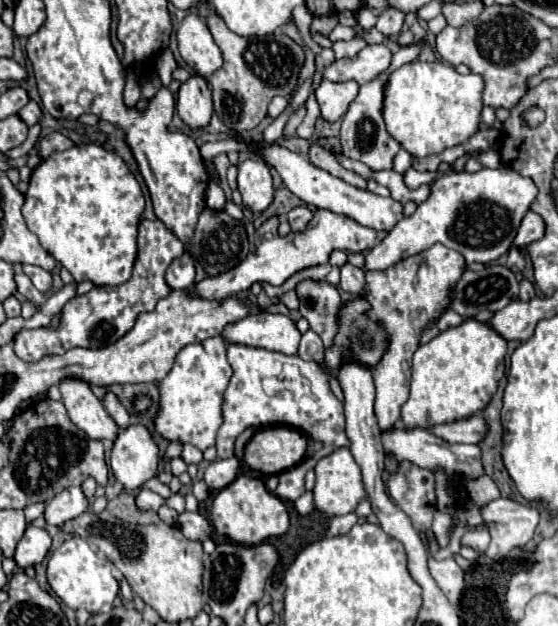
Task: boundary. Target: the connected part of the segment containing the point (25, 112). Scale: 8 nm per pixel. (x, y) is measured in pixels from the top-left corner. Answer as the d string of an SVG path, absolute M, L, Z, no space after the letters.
M29 100L29 102L17 112L17 116L19 116L27 126L33 126L33 124L37 124L37 122L41 120L41 108L39 108L37 102Z

